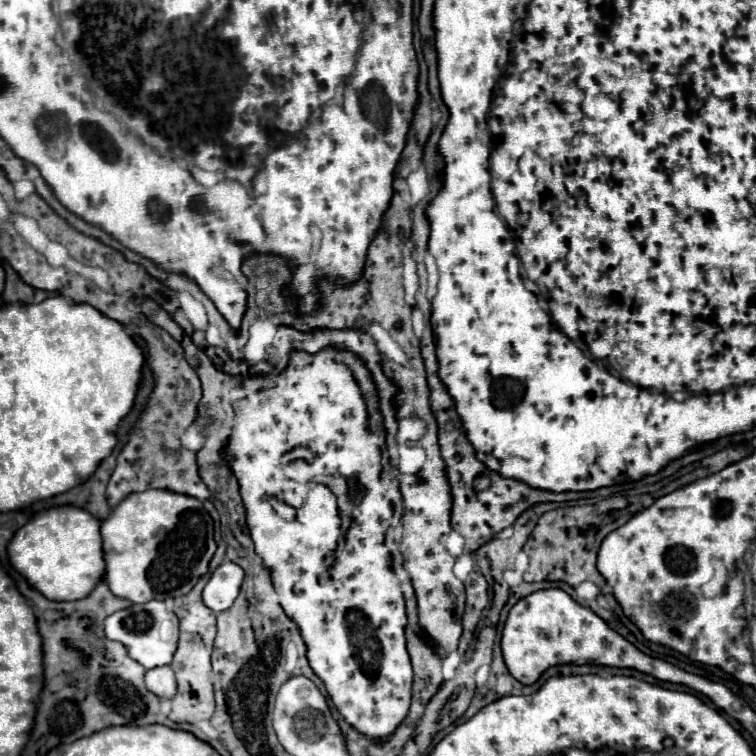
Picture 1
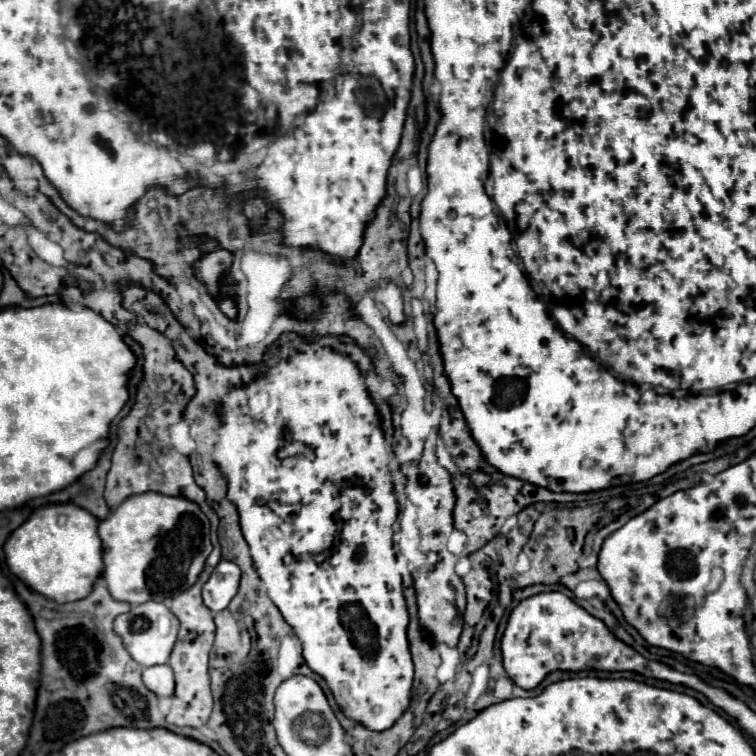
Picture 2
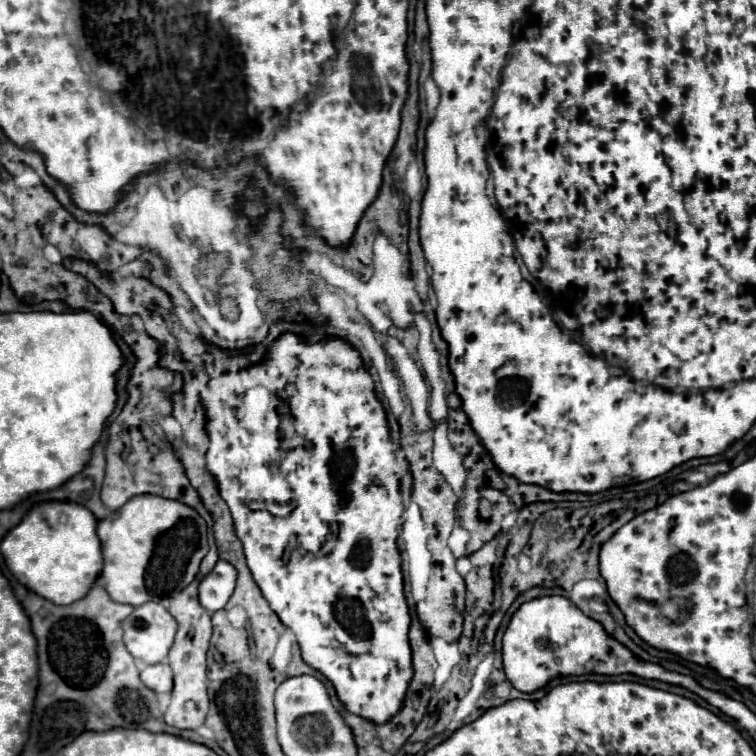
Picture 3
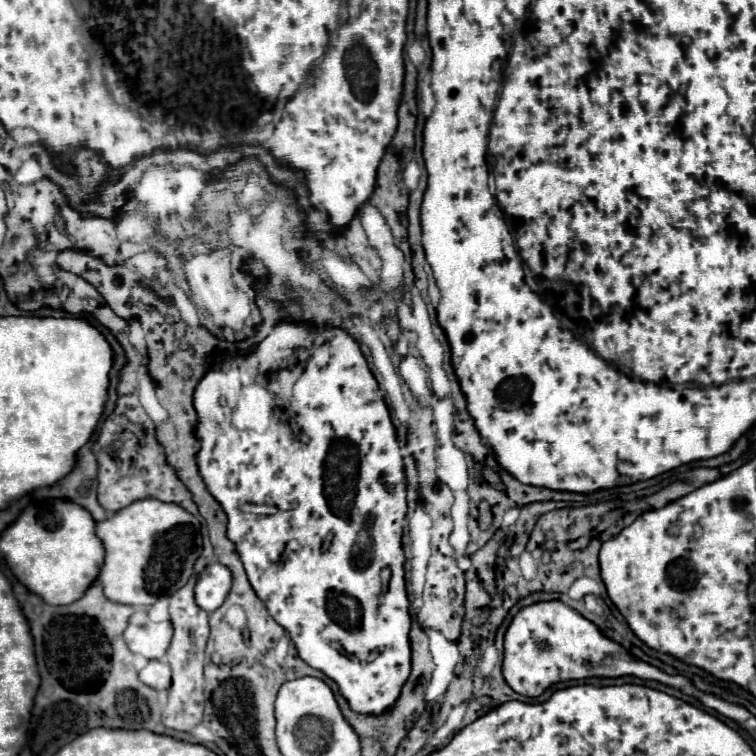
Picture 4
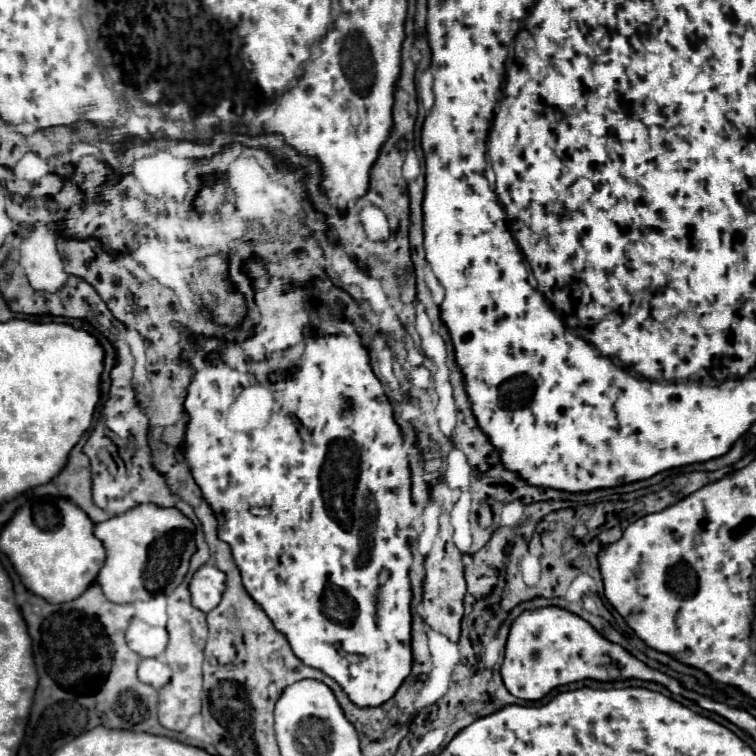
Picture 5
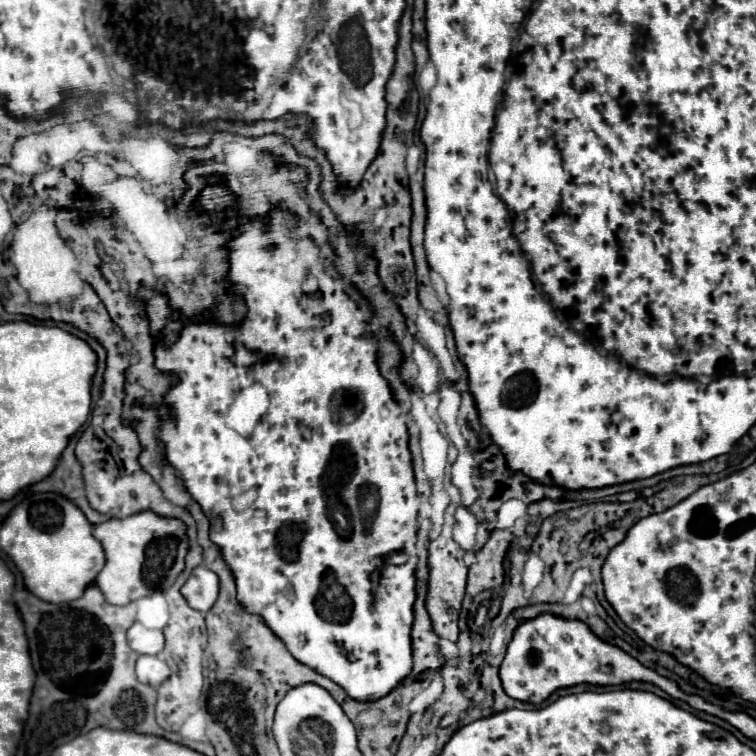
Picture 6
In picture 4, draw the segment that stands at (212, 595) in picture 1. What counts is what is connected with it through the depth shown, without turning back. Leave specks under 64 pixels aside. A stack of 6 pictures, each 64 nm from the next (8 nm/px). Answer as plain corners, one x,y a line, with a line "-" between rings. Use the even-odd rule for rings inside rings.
214,562
198,576
194,588
196,604
206,612
214,612
224,604
230,588
232,588
232,572
224,564

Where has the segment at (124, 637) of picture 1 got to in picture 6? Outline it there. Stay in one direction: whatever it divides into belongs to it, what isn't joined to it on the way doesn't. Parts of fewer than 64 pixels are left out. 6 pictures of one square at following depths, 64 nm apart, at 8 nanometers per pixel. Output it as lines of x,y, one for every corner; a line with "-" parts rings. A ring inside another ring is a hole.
134,622
128,630
128,646
138,654
156,656
164,650
164,634
162,630
150,630
140,622

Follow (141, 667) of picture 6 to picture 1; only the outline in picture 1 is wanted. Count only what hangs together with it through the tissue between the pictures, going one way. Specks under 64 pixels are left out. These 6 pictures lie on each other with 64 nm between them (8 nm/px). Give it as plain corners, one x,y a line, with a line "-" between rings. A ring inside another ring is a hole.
158,666
146,672
146,688
158,698
172,698
176,694
176,678
170,666

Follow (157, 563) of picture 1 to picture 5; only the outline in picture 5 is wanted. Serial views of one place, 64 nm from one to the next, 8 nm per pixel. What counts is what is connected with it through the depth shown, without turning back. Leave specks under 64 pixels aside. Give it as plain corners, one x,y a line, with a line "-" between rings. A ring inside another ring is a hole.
138,504
128,512
96,524
94,534
106,548
106,562
96,578
110,602
126,604
150,600
154,594
168,594
188,574
190,558
196,552
194,522
176,508

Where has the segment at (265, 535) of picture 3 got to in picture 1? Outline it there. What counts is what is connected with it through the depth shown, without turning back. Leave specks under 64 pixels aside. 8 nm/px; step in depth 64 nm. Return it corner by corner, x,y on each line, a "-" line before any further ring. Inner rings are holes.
326,362
326,364
310,364
306,368
294,370
288,368
284,372
284,388
282,390
274,390
268,392
268,396
264,396
264,400
256,398
254,400
240,400
240,406
236,408
236,426
232,430
232,436
224,448
224,456
226,460
230,460
232,464
232,472
240,482
240,494
246,506
246,524
250,528
252,540
256,544
256,554
264,560
264,564
270,568
272,572
272,584
280,596
280,604
286,610
286,614
298,624
302,638
308,646
308,662
312,666
312,670
316,672
316,676
324,682
324,688
328,692
328,696
332,698
334,706
338,708
338,712
344,716
344,720
362,736
370,738
370,740
388,740
388,736
392,736
392,732
400,726
400,722
406,718
408,708
410,708
410,690
412,690
412,664
408,650
406,650
406,640
404,640
404,626
406,626
406,608
404,608
404,596
398,588
398,580
394,576
394,572
390,570
390,554
384,546
384,534
388,530
390,518
392,518
392,504
382,496
380,490
380,446
378,446
378,438
366,430
366,404
362,400
360,388
350,372
348,366
344,364
336,364
336,362
-
294,448
308,448
314,454
314,462
308,464
304,460
292,460
290,464
282,464
282,456
-
314,476
332,476
332,478
346,478
348,480
348,496
354,502
352,508
352,524
346,532
346,544
342,548
342,552
336,556
336,548
338,548
338,540
342,534
342,514
340,514
340,506
338,506
338,496
328,488
328,484
320,484
314,480
-
276,502
276,506
272,504
-
280,508
280,512
278,512
-
336,556
336,558
334,558
-
334,558
332,564
328,568
324,568
326,560
-
326,570
326,572
324,572

